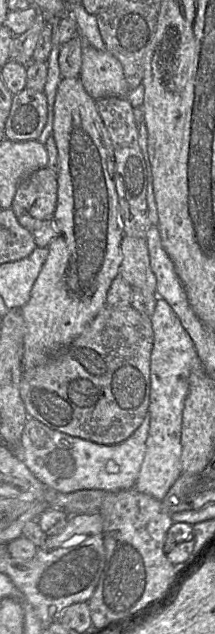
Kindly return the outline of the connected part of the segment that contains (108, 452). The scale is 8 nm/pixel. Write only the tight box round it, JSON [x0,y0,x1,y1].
[20,412,149,493]

